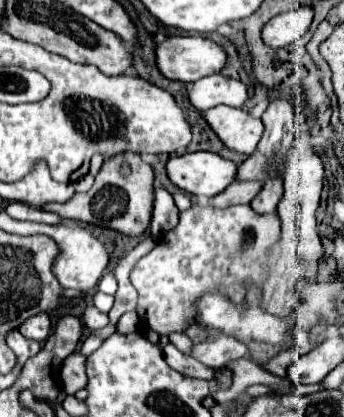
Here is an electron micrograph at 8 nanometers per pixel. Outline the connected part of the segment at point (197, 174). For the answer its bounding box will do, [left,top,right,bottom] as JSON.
[166,153,238,197]

